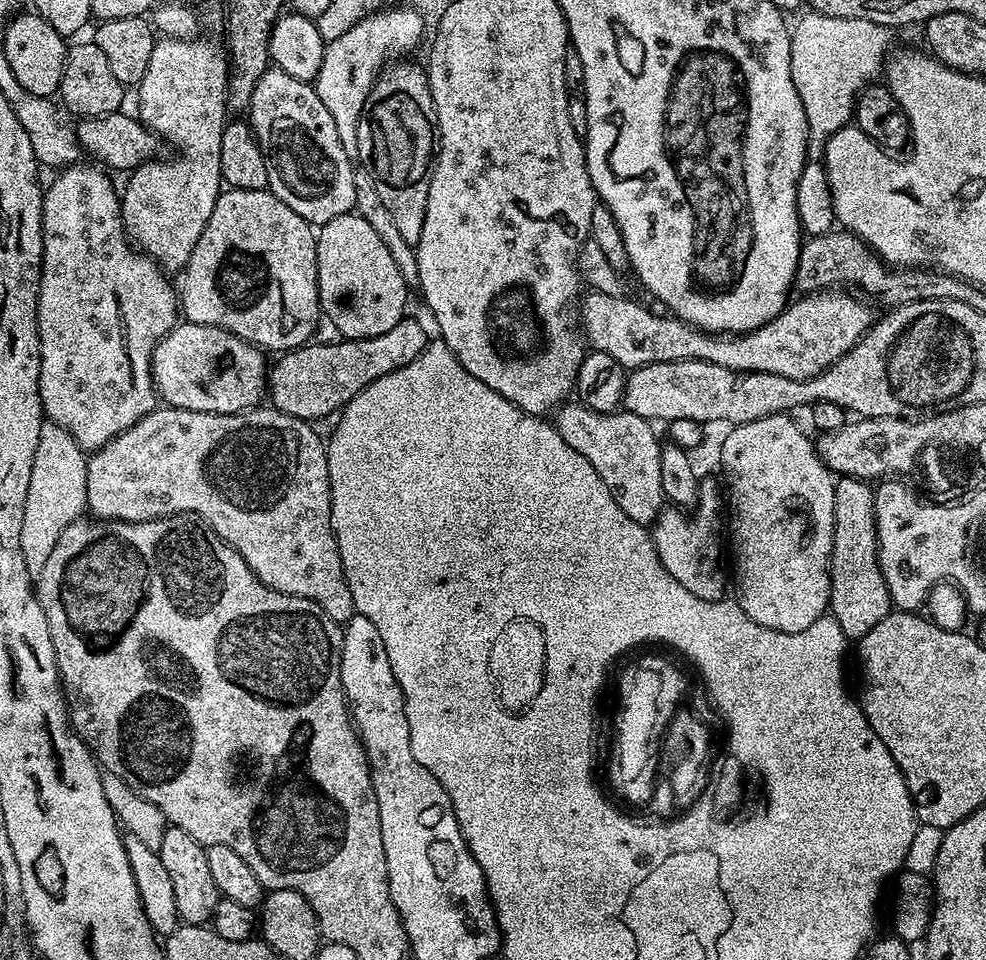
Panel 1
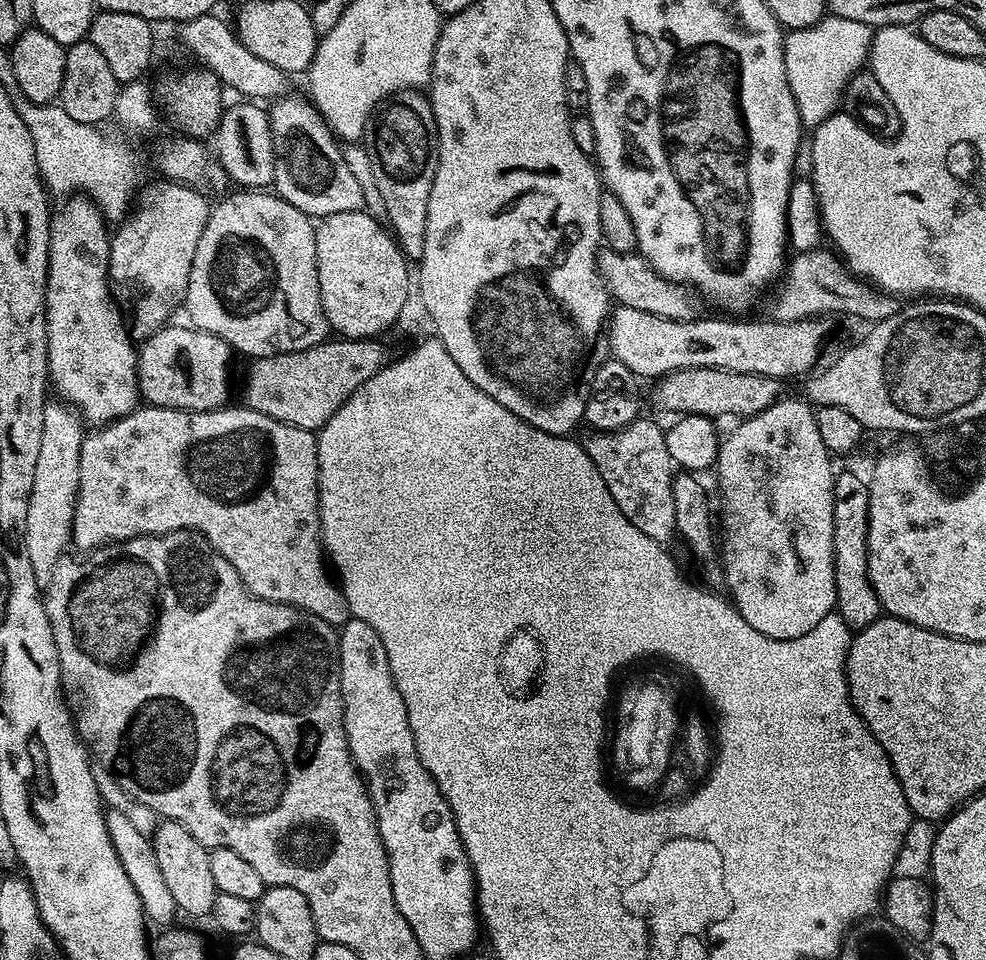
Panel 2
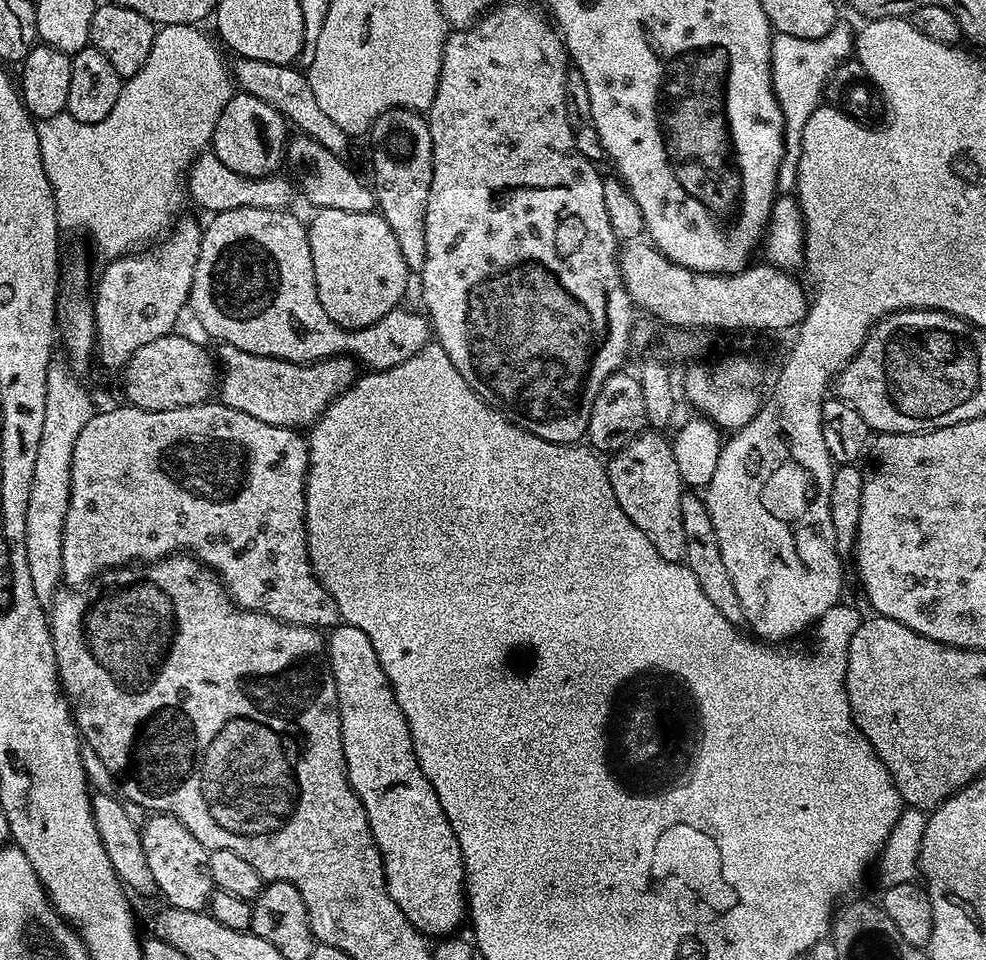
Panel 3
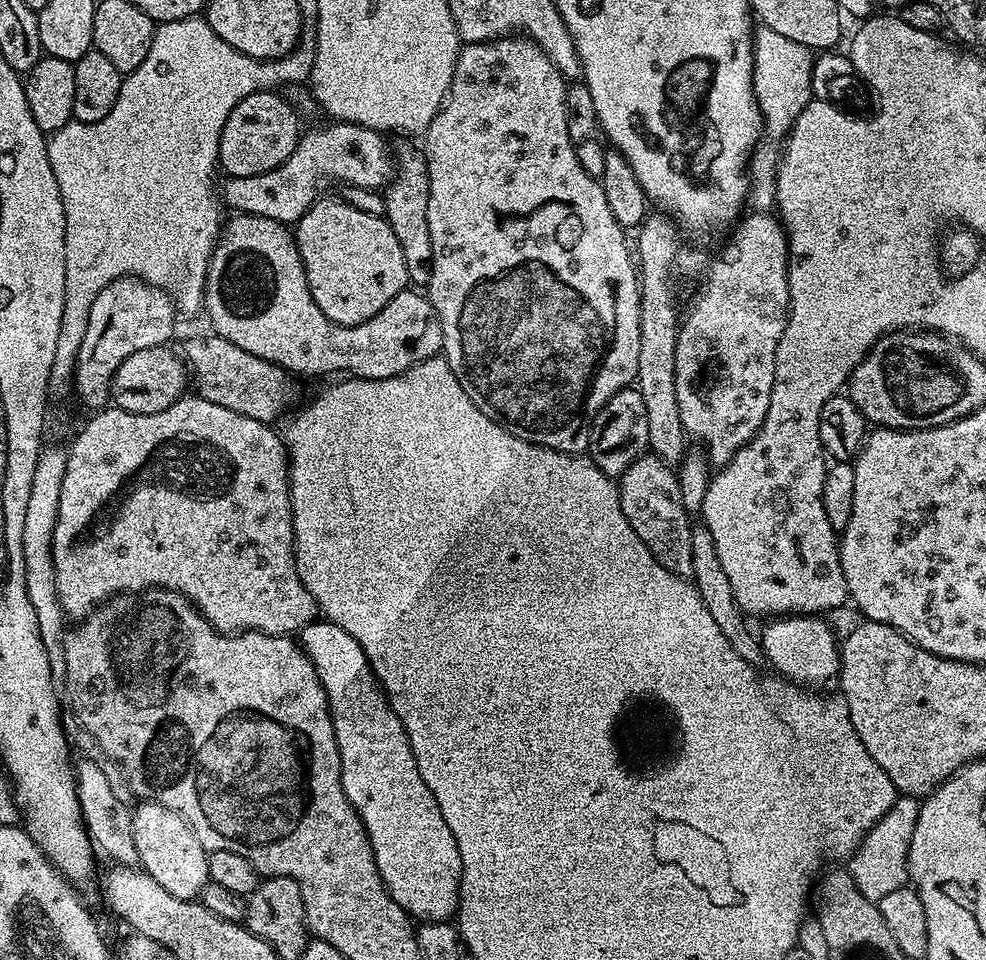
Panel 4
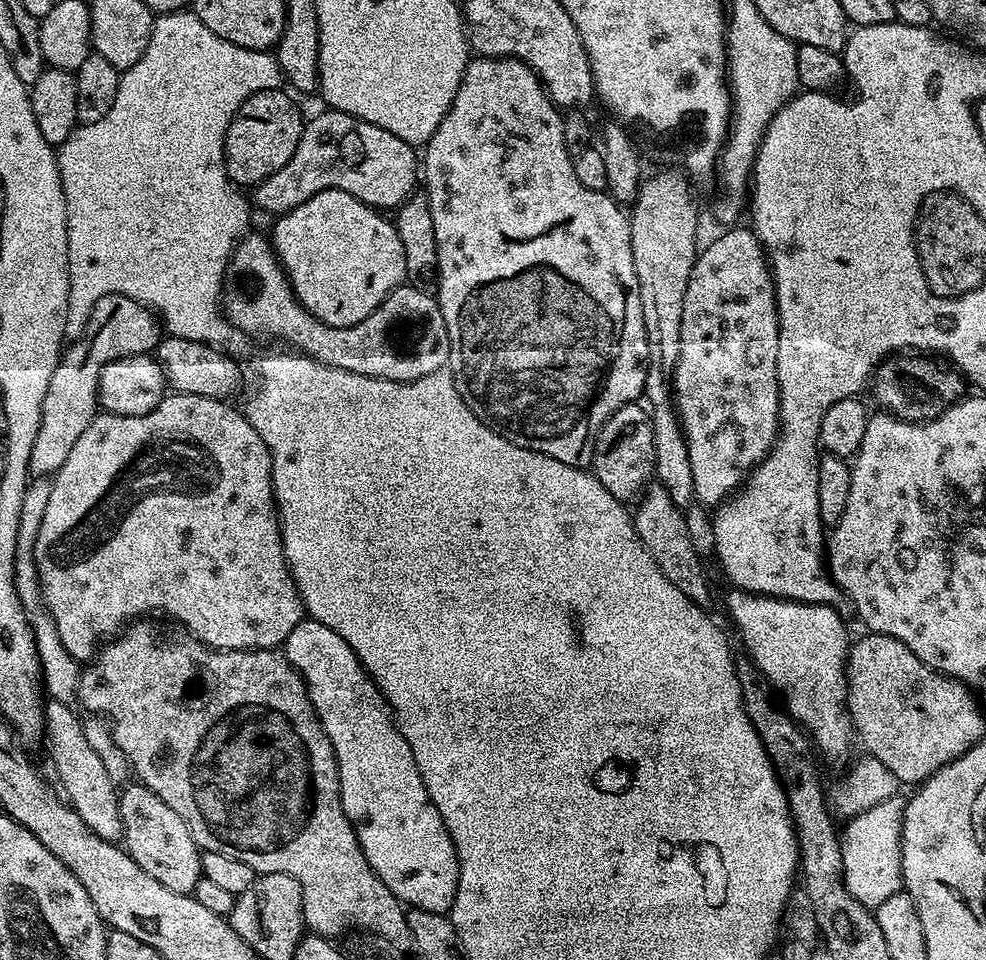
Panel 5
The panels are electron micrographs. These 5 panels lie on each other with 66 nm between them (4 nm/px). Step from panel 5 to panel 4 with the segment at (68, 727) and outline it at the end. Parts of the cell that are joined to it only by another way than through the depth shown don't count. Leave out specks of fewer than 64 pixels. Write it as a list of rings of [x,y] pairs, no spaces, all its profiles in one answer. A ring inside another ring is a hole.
[[[84,760],[75,765],[76,793],[78,794],[80,814],[85,828],[95,847],[112,859],[119,867],[135,867],[139,860],[135,849],[132,814],[129,805],[115,797],[106,774],[97,761]]]

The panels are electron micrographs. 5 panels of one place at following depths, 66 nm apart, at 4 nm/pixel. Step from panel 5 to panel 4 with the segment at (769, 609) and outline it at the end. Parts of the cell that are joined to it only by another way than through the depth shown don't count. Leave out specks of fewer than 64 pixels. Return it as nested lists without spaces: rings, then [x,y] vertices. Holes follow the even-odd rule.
[[[781,616],[767,621],[759,633],[762,656],[773,664],[785,680],[801,686],[816,686],[827,680],[835,681],[840,674],[840,644],[827,619],[814,616]]]

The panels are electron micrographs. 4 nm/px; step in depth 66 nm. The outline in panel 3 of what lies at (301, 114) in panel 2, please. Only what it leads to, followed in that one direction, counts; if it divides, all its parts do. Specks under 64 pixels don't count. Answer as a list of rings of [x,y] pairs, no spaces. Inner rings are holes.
[[[303,134],[293,135],[286,146],[286,160],[296,170],[299,191],[301,188],[314,208],[350,210],[352,213],[375,211],[375,191],[364,185],[341,157],[331,154],[318,141]]]

